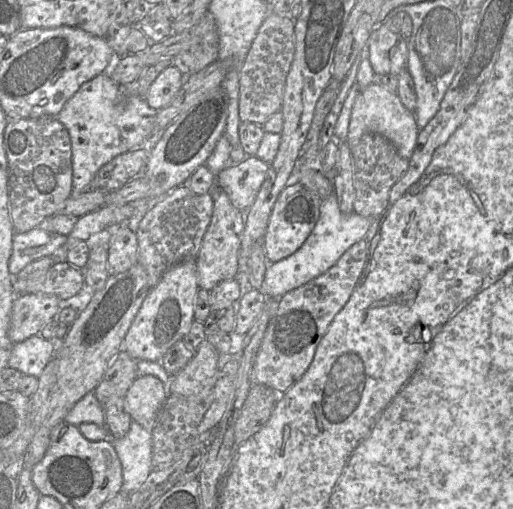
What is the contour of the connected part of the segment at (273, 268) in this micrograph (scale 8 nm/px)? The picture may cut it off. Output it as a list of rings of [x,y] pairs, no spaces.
[[[331,193],[321,201],[319,218],[302,246],[292,255],[268,264],[262,287],[258,290],[261,290],[268,299],[279,299],[285,293],[322,275],[353,244],[365,239],[372,220],[355,212],[343,213],[339,208],[336,195]]]

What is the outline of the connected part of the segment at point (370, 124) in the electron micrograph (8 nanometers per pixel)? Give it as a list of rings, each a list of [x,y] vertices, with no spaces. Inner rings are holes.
[[[378,81],[360,90],[351,113],[346,142],[349,147],[357,144],[365,133],[379,133],[386,137],[397,149],[398,153],[409,160],[416,147],[419,128],[416,124],[414,112],[408,110],[401,103],[397,93],[389,92]]]

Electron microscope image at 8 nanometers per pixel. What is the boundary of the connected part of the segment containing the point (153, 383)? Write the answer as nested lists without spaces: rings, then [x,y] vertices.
[[[138,376],[124,396],[125,410],[132,420],[152,431],[168,395],[168,389],[157,377]]]

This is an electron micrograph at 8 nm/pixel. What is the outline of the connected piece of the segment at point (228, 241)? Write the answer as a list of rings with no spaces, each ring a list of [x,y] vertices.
[[[212,187],[209,193],[213,198],[213,213],[196,257],[198,287],[207,291],[211,291],[221,281],[237,278],[238,250],[245,217],[245,212],[235,208],[222,189]]]

